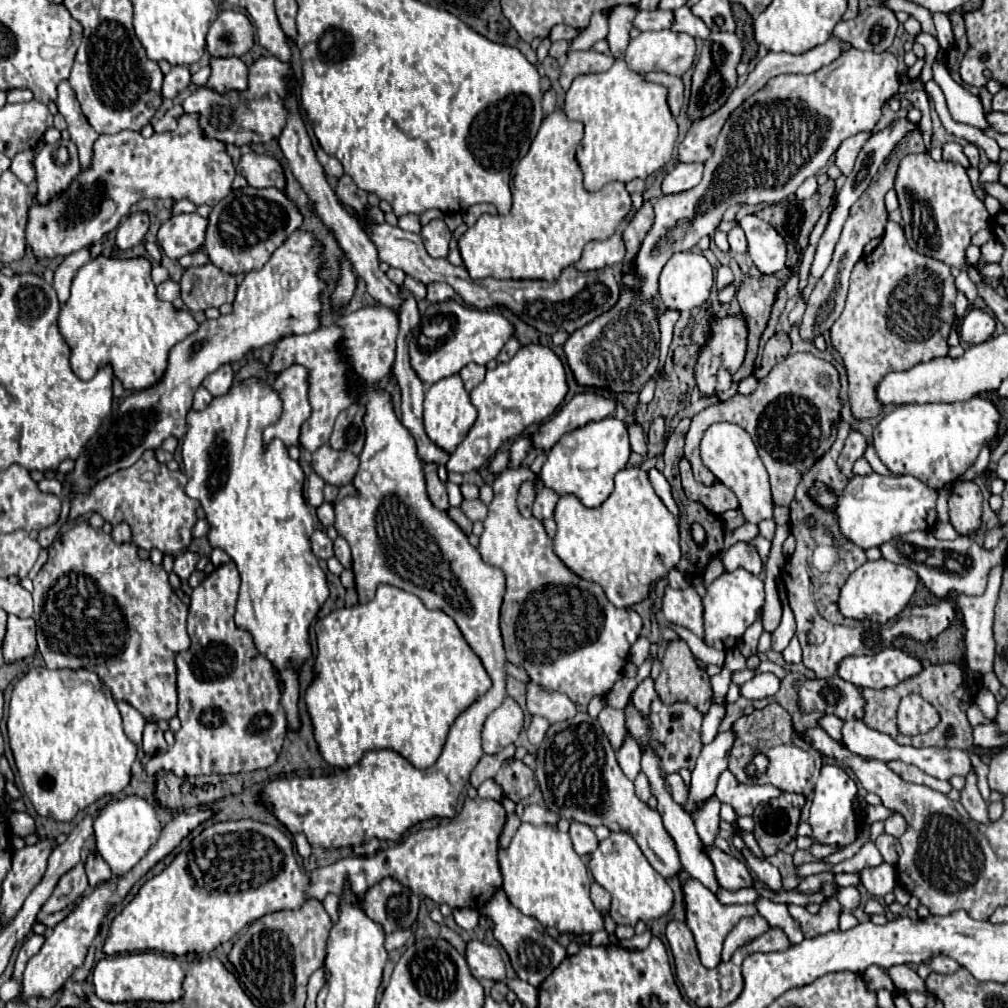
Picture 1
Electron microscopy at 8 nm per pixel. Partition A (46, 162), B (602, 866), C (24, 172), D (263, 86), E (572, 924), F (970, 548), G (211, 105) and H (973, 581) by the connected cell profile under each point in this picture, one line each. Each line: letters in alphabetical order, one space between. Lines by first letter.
A
B
C
D G
E
F H

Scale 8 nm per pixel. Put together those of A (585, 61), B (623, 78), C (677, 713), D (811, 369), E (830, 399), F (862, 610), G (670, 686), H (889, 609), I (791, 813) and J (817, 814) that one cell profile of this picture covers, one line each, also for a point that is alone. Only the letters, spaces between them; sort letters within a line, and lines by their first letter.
A
B
C
D E
F H
G
I
J

